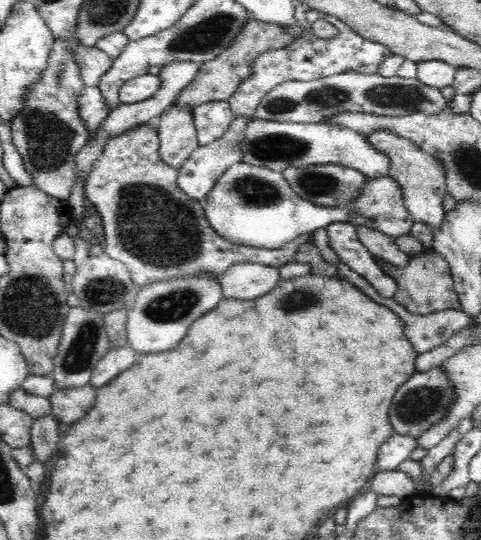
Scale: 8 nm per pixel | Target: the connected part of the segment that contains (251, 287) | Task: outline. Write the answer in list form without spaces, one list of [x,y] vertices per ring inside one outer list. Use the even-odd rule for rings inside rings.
[[[245,262],[229,266],[220,276],[223,297],[253,299],[277,287],[280,268]]]

